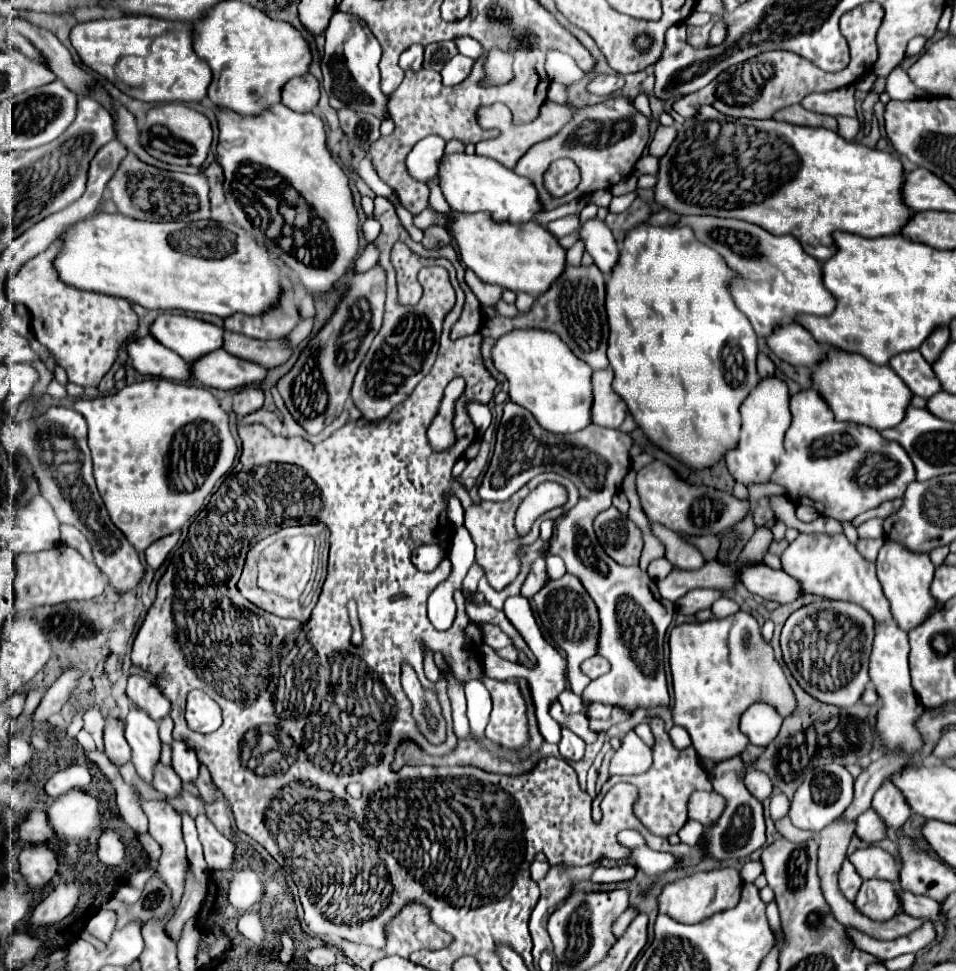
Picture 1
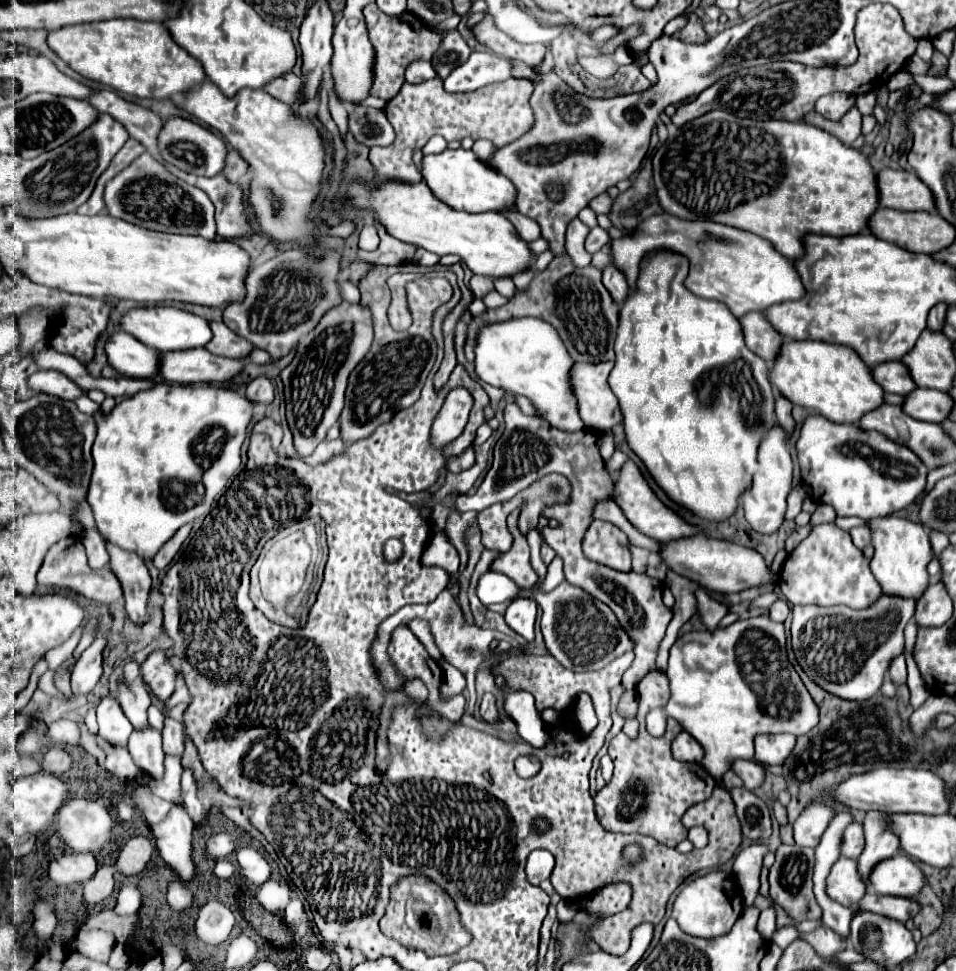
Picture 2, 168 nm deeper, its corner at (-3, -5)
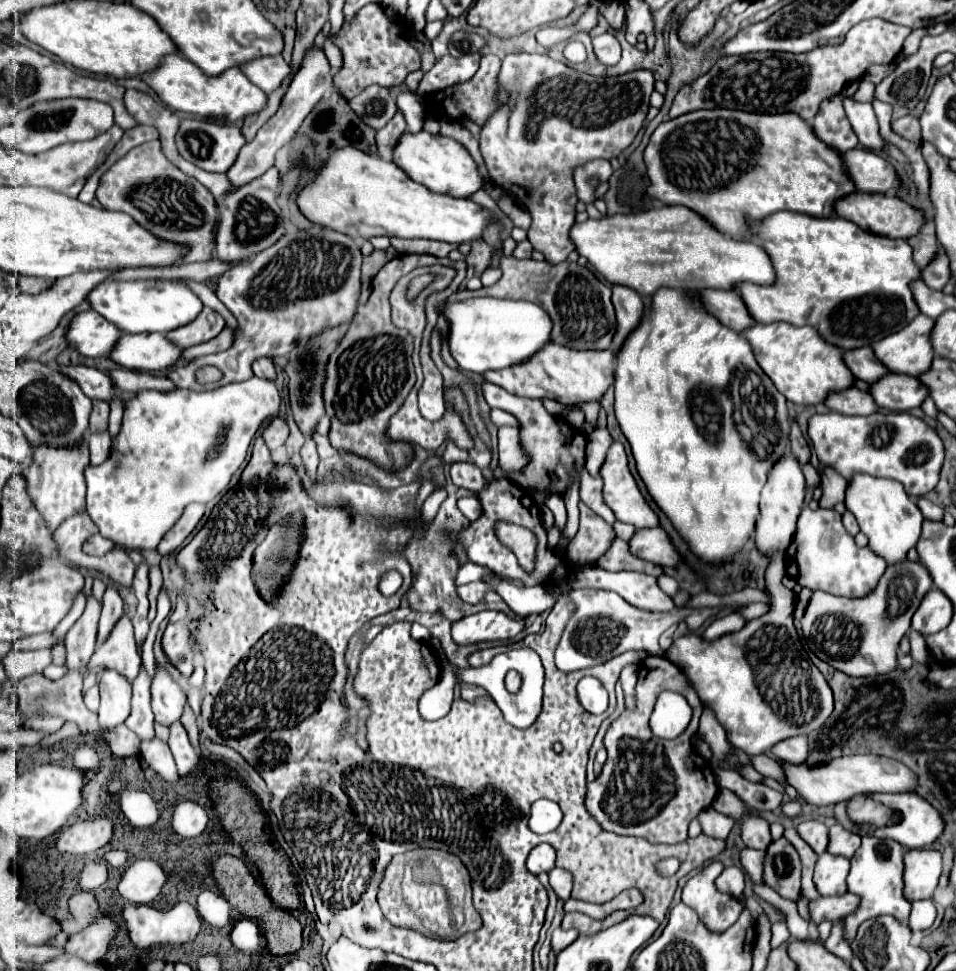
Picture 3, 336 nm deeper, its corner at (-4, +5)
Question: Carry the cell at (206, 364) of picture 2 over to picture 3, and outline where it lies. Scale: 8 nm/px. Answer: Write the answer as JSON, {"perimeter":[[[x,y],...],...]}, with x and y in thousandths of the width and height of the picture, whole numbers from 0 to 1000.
{"perimeter":[[[131,343],[124,347],[122,357],[112,368],[129,380],[168,384],[185,374],[189,368],[189,357],[181,355],[173,345],[166,343]]]}

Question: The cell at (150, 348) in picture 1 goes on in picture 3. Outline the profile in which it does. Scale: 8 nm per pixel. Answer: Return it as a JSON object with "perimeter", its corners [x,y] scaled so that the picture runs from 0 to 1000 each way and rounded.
{"perimeter":[[[99,320],[78,324],[68,341],[70,353],[89,368],[112,368],[127,341]]]}

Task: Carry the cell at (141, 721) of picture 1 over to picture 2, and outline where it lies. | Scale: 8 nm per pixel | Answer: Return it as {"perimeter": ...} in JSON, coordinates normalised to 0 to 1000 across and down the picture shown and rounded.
{"perimeter":[[[126,697],[126,705],[123,705],[123,722],[126,728],[130,732],[130,736],[136,740],[136,745],[140,747],[140,751],[153,751],[155,745],[155,728],[159,724],[153,705],[142,699],[138,705],[130,705],[128,697]]]}

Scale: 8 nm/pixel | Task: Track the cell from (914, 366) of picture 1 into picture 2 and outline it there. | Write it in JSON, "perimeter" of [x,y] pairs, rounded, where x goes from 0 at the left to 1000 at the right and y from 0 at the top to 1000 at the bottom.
{"perimeter":[[[927,372],[914,378],[912,384],[914,384],[914,390],[925,399],[927,405],[952,407],[954,401],[958,401],[956,390],[952,388],[952,382],[944,372]]]}

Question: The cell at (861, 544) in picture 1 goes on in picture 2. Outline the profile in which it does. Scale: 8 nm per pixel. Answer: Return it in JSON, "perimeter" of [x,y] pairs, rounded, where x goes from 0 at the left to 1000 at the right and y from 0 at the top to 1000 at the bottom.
{"perimeter":[[[893,543],[889,547],[889,551],[891,551],[891,557],[897,565],[904,565],[906,561],[910,561],[910,545],[908,543]]]}

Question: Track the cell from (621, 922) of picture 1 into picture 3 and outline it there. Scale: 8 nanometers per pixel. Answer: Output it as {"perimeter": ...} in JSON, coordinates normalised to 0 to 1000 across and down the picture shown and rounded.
{"perimeter":[[[587,955],[578,959],[576,963],[576,979],[578,981],[585,981],[589,979],[593,973],[597,973],[601,967],[606,965],[606,959],[604,957],[595,957],[595,959],[589,959]]]}

